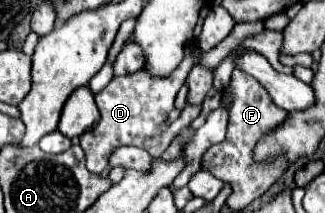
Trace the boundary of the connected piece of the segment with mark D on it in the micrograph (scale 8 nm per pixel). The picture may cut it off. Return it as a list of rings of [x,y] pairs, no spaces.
[[[186,53],[182,63],[172,71],[172,75],[152,77],[148,71],[120,75],[114,77],[100,93],[96,93],[100,121],[80,137],[80,147],[86,153],[88,171],[102,175],[104,169],[108,169],[108,161],[114,149],[122,145],[134,145],[146,149],[152,157],[158,159],[168,149],[168,145],[182,133],[181,128],[183,130],[187,128],[201,112],[201,105],[186,105],[180,116],[167,129],[160,129],[160,125],[168,119],[168,113],[174,109],[174,97],[182,87],[182,83],[186,81],[186,75],[190,73],[192,67],[194,67],[194,55]]]

